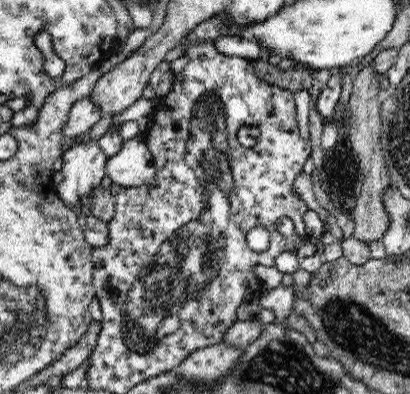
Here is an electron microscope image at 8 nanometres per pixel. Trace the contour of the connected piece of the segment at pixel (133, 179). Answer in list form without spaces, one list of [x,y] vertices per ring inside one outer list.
[[[143,135],[124,141],[121,149],[113,157],[108,157],[105,174],[122,189],[156,183],[153,154],[149,152]]]

